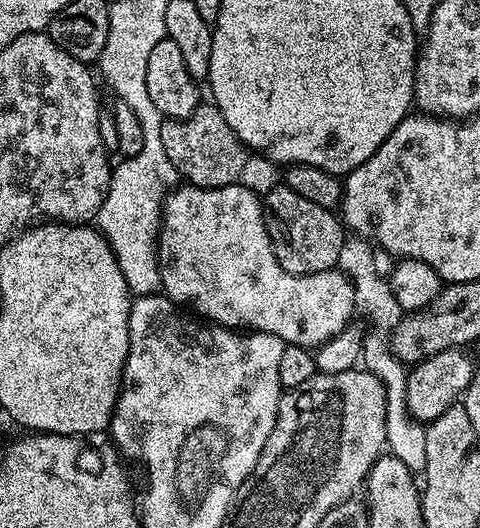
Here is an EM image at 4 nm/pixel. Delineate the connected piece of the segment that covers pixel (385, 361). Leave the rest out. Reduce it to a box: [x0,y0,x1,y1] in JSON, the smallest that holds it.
[361,331,426,474]

